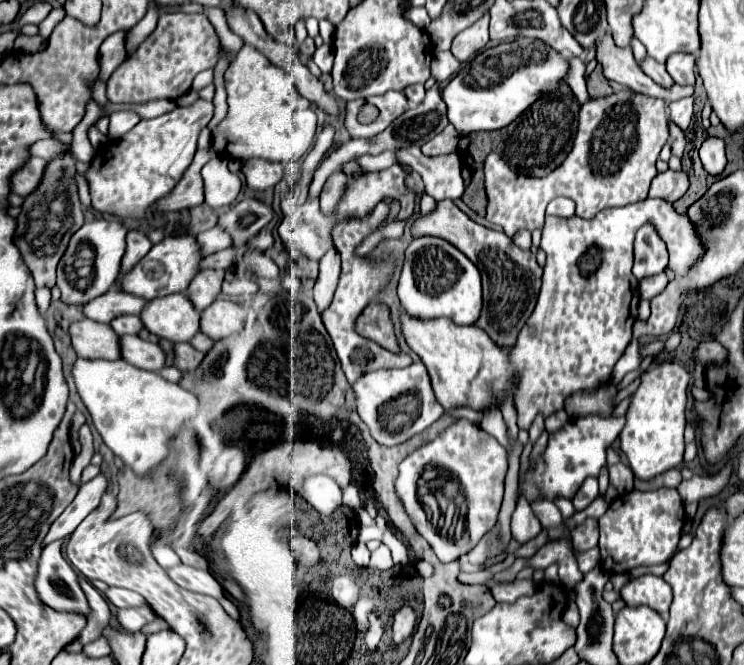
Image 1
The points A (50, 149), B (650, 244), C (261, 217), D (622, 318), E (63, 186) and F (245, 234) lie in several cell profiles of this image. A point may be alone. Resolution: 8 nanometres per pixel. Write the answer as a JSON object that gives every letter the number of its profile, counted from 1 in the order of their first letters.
{"A":1,"B":2,"C":3,"D":4,"E":5,"F":3}

